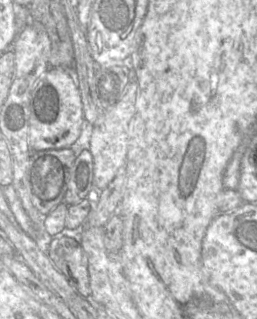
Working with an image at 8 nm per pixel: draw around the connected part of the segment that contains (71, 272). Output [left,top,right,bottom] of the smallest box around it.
[45,234,91,299]

